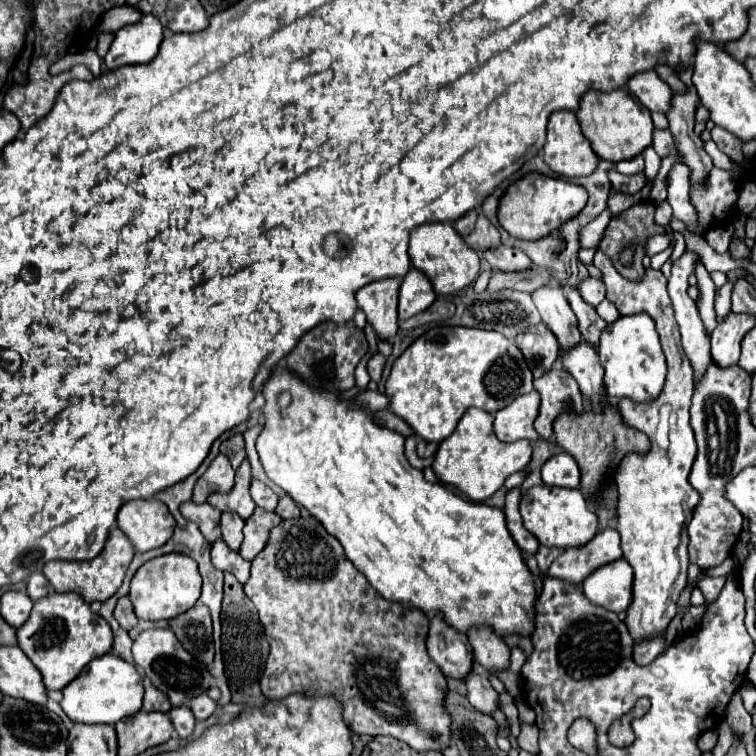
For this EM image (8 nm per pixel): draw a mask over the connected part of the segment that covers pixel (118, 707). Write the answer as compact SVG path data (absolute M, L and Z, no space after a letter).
M111 653L93 659L77 679L63 689L61 707L65 715L75 723L109 723L129 717L141 709L143 699L143 675L133 663L123 661Z

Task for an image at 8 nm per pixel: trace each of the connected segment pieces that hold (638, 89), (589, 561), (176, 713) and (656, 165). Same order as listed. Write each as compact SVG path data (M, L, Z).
M645 71L645 73L633 75L633 79L629 79L627 87L651 113L657 111L657 113L667 115L667 111L671 107L673 91L655 71Z
M611 527L599 531L593 541L589 541L583 547L567 549L563 555L559 555L551 567L549 575L565 579L569 583L583 583L595 569L617 561L621 557L619 547L619 533Z
M181 705L181 707L171 707L169 711L169 719L173 721L175 725L175 731L181 739L189 739L191 733L193 733L193 727L195 727L195 717L191 713L191 709L187 705Z
M649 147L649 149L643 153L643 159L645 159L645 169L647 169L647 163L649 163L649 173L647 173L647 177L649 177L649 181L653 181L653 179L657 177L659 169L661 169L661 157L653 151L653 147Z

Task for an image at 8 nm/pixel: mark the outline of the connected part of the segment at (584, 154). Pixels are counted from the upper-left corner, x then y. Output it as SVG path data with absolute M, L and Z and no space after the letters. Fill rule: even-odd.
M557 111L549 117L547 141L545 141L545 147L543 147L543 159L551 167L553 173L563 175L567 179L589 177L599 165L599 157L593 153L589 139L581 133L579 121L577 121L575 113L571 113L571 111Z

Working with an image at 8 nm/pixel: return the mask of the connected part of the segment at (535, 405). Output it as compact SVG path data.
M537 391L517 397L509 407L495 413L495 417L493 417L495 435L501 441L517 441L517 439L535 441L535 439L539 439L537 431L533 429L537 411L539 411L539 393Z

